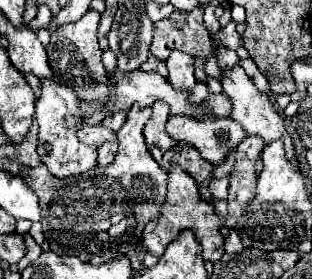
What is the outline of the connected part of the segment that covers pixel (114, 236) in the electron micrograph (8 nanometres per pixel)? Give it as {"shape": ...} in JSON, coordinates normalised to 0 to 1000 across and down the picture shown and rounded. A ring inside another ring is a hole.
{"shape":[[[423,380],[410,394],[404,437],[378,466],[372,573],[333,602],[340,631],[301,631],[301,609],[282,609],[256,631],[192,645],[167,631],[141,588],[122,602],[71,602],[64,624],[51,624],[128,710],[128,796],[167,903],[192,918],[244,918],[256,932],[276,925],[263,939],[288,939],[295,918],[346,932],[385,925],[365,910],[423,918],[423,903],[449,889],[468,803],[513,781],[513,738],[526,731],[538,667],[538,624],[474,545],[455,480],[474,423],[481,387],[449,394],[442,380]],[[231,853],[244,853],[244,867],[231,867]],[[256,853],[276,853],[276,875],[269,860],[256,875]]]}

